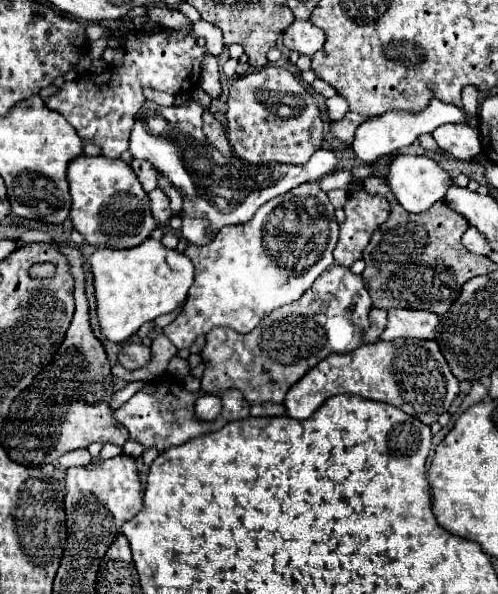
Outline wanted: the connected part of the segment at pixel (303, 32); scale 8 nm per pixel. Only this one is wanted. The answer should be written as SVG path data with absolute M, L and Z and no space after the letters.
M295 20L283 32L283 44L287 50L295 50L305 56L313 56L317 50L323 48L325 36L321 28L315 28L309 20Z

